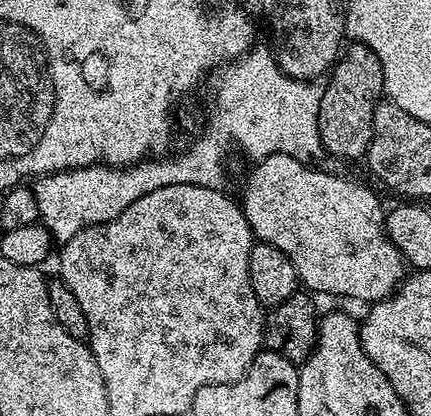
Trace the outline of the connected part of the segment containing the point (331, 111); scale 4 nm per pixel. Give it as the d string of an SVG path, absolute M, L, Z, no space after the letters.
M352 42L350 45L344 46L323 87L321 109L319 110L319 136L323 142L324 152L328 156L336 155L339 159L359 160L366 156L373 137L373 113L384 95L383 70L377 53L373 53L373 49L369 49L366 43Z

